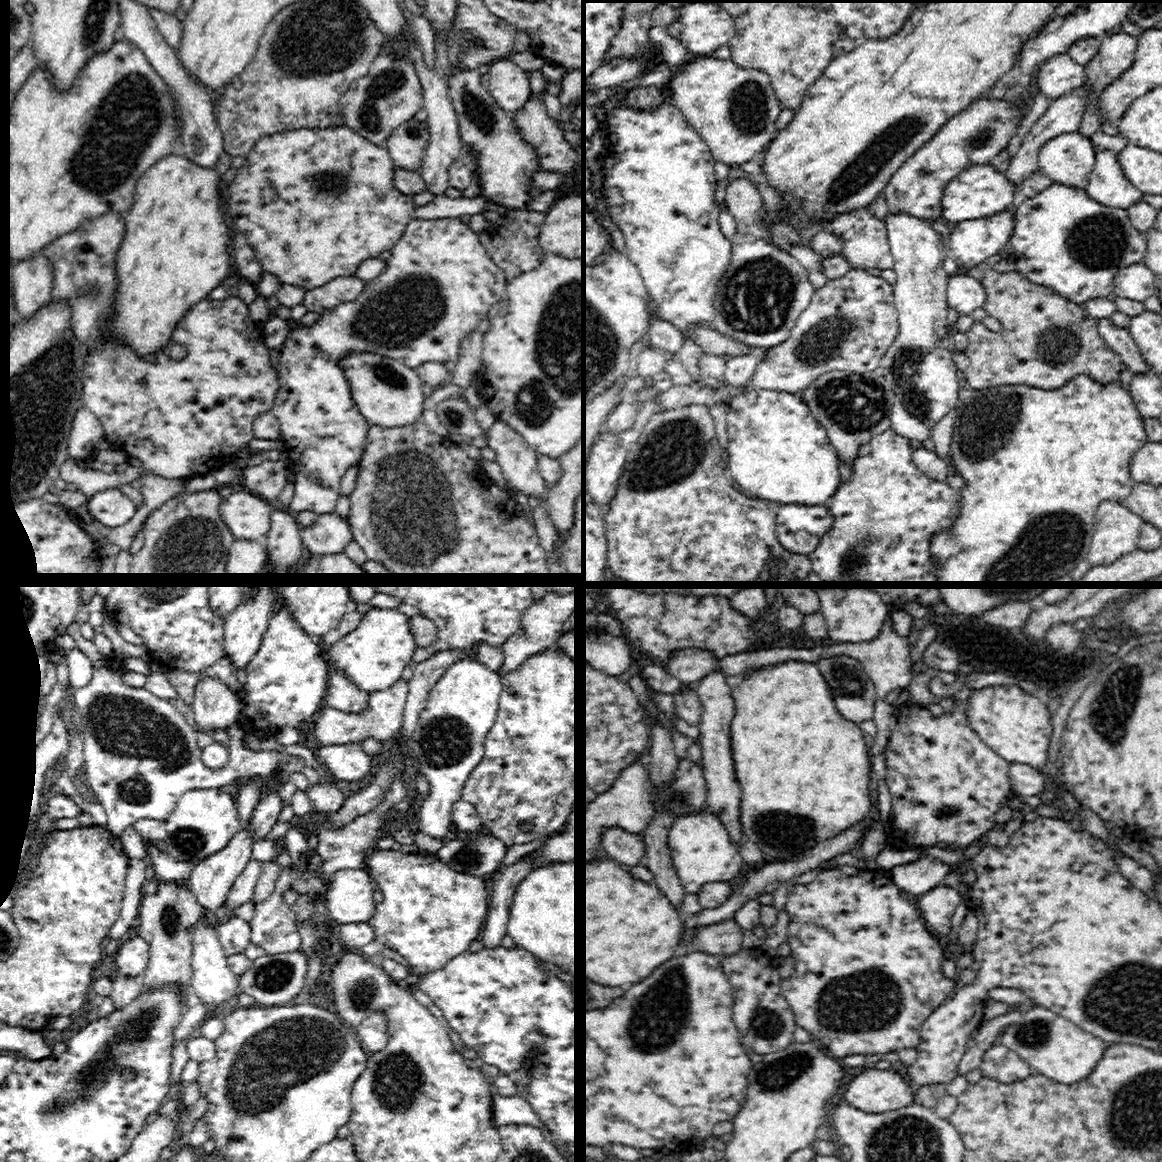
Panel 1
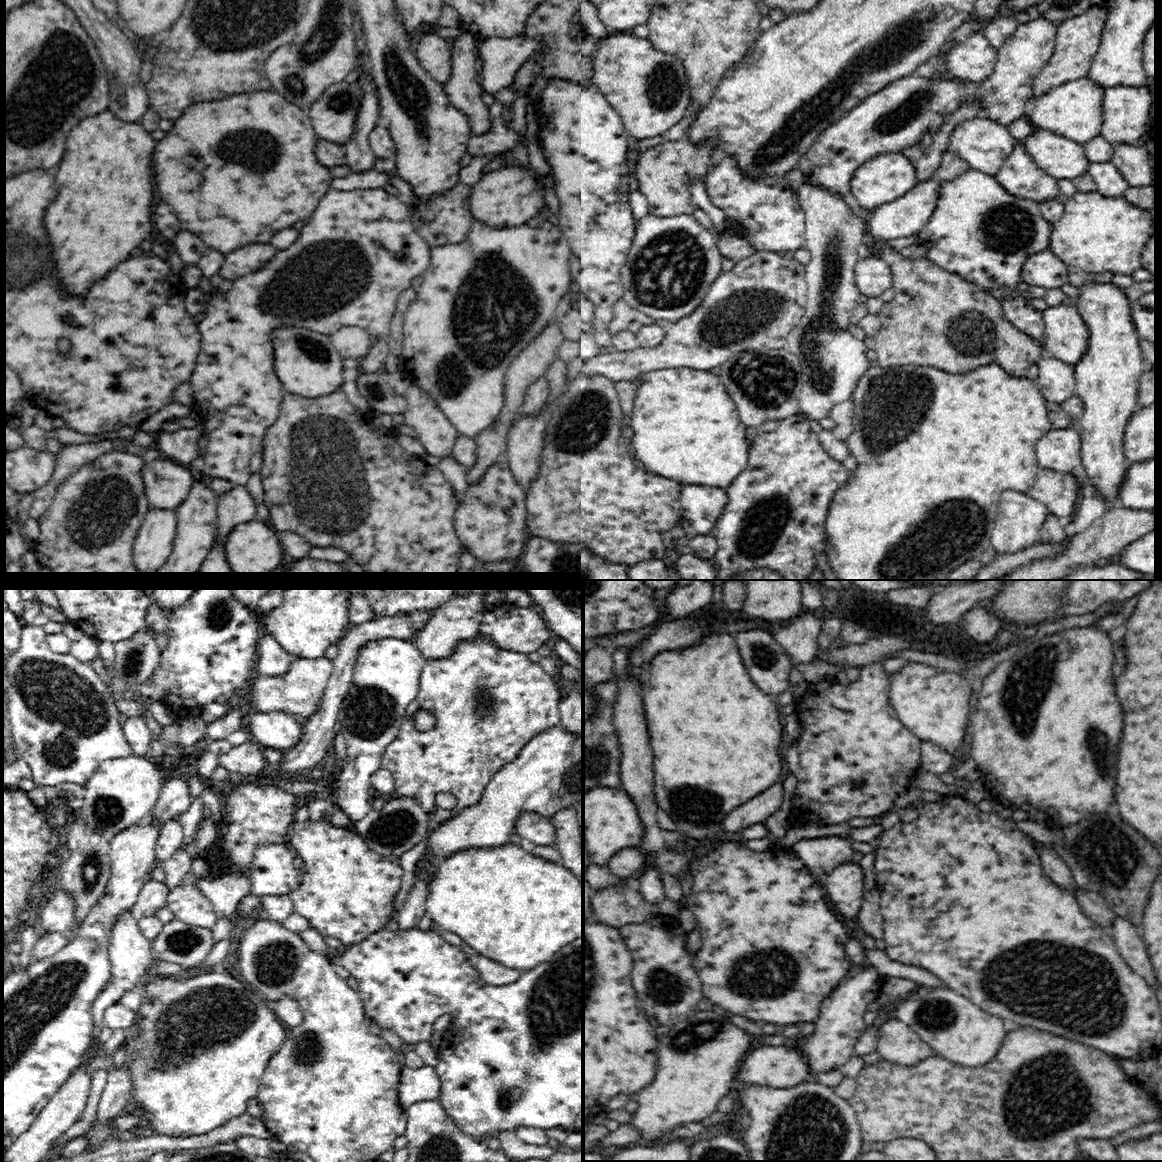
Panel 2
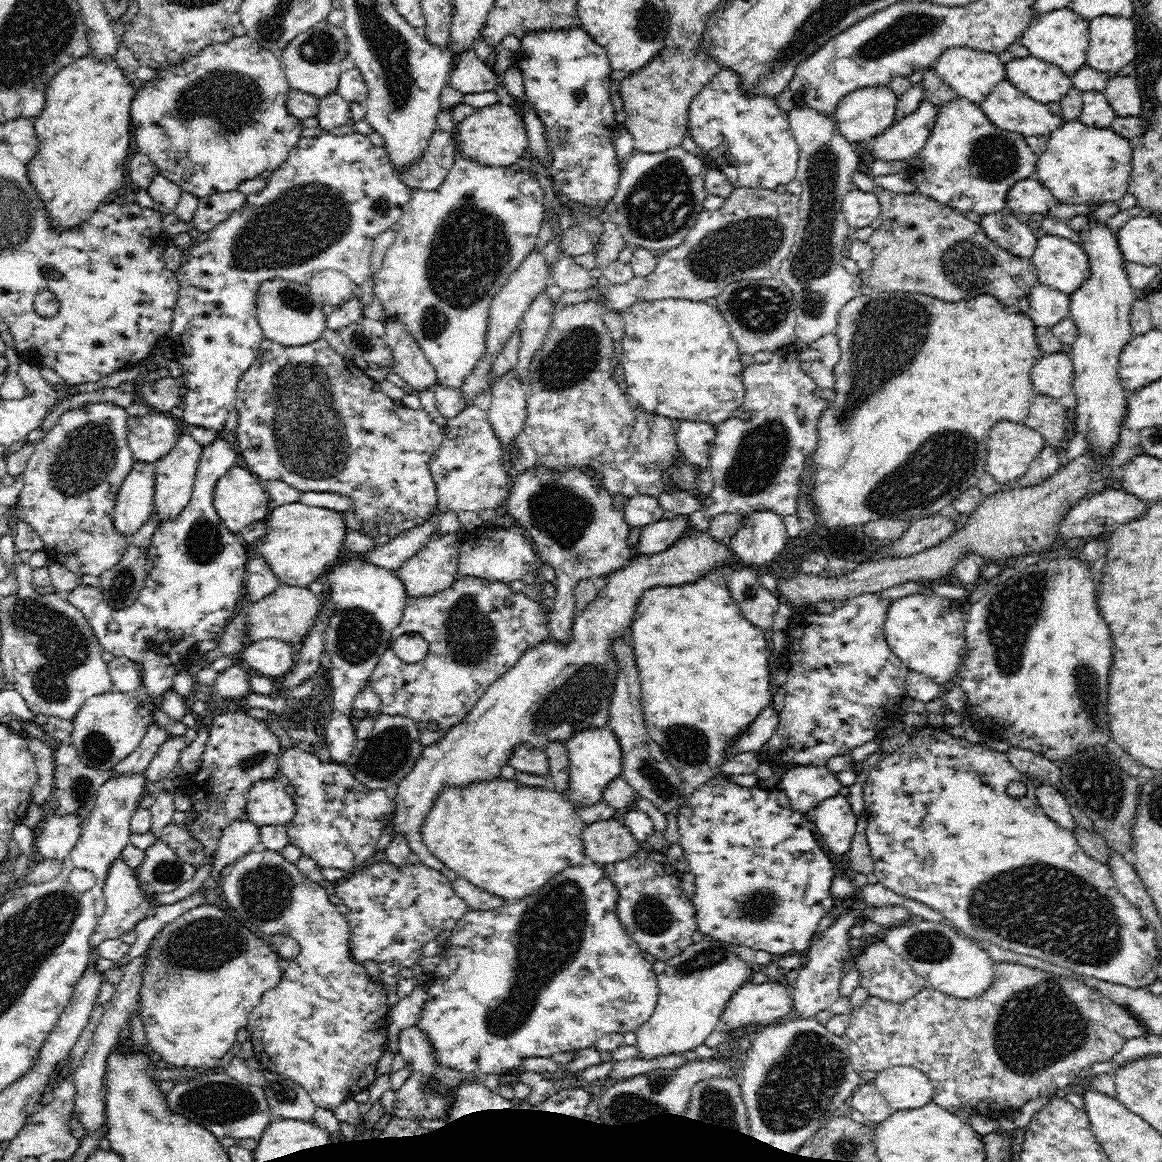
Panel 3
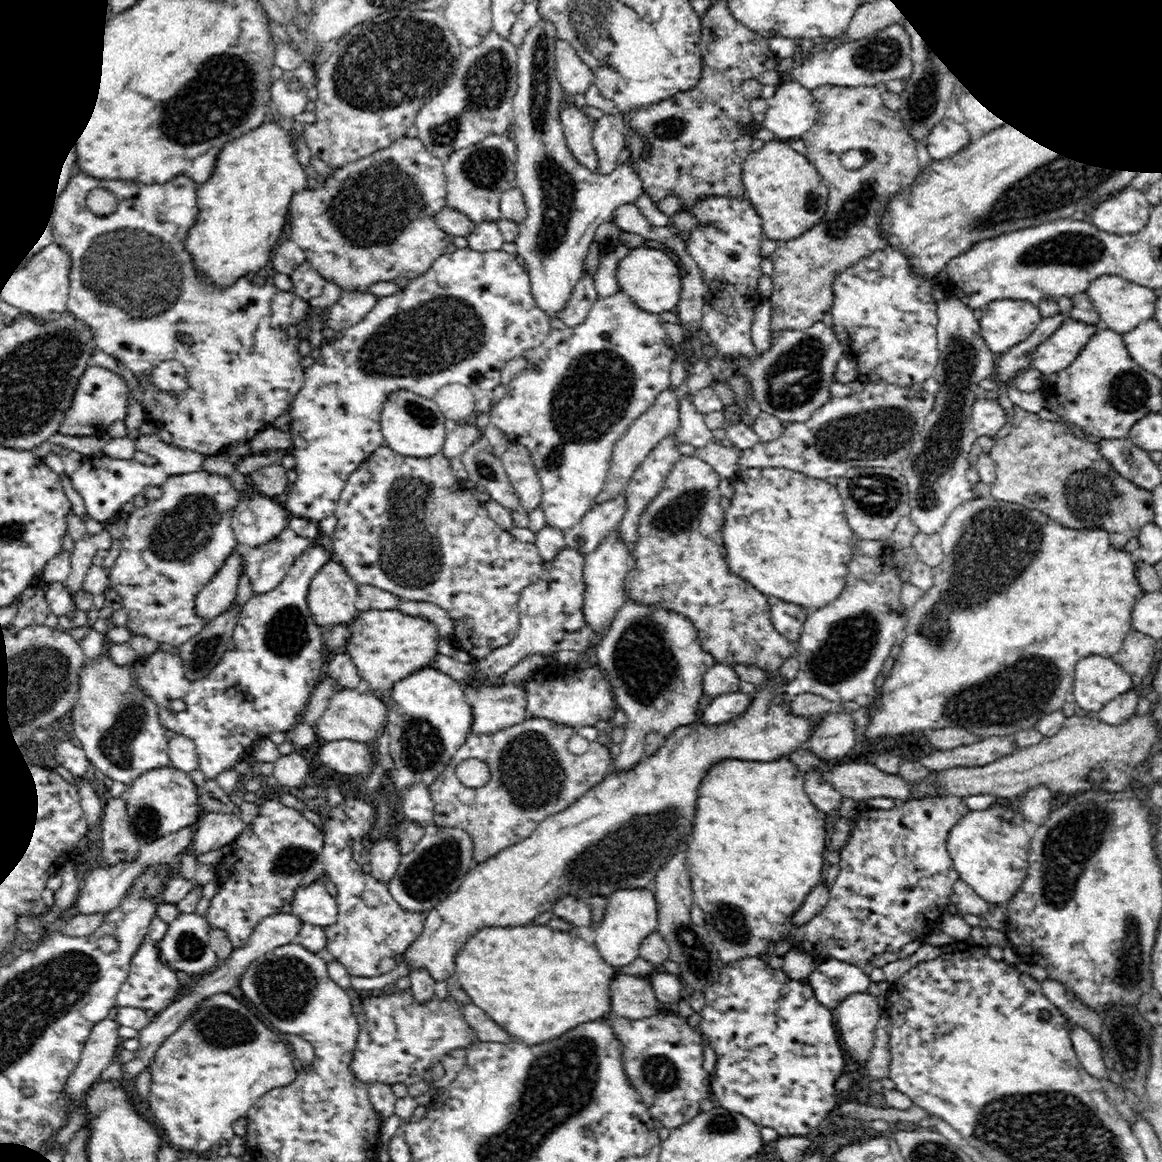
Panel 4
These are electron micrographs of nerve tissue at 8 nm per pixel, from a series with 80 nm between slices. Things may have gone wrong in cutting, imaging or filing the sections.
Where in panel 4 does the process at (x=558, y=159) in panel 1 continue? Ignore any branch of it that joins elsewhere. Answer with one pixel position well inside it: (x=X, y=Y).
(x=610, y=135)

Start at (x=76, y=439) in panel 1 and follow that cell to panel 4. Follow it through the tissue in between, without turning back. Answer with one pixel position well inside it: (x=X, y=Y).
(x=100, y=398)

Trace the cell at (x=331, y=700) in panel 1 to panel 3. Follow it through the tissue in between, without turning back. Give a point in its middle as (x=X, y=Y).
(x=260, y=581)

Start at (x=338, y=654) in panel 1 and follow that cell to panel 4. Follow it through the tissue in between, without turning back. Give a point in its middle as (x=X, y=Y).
(x=386, y=646)

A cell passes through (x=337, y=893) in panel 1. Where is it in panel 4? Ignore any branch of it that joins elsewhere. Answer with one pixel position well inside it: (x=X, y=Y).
(x=313, y=905)

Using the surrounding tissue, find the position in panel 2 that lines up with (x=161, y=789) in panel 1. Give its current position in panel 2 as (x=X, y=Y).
(x=84, y=755)

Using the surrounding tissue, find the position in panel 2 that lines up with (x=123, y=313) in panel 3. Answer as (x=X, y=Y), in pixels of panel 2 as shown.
(x=144, y=362)

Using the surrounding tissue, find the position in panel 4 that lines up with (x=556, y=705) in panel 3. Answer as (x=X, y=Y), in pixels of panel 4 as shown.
(x=606, y=854)

